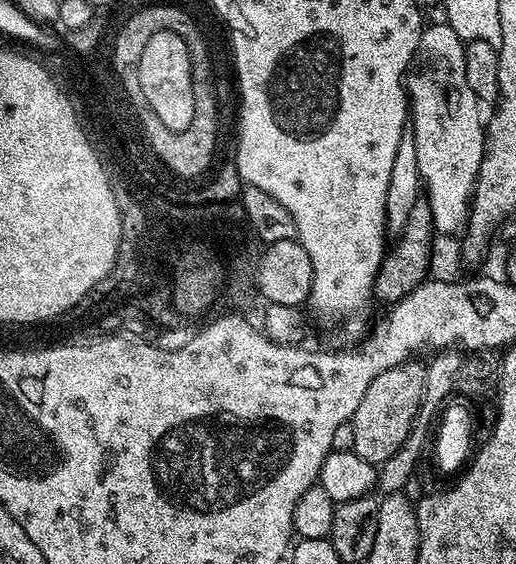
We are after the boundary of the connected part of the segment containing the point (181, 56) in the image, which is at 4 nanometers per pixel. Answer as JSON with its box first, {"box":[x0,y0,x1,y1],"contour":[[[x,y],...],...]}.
{"box":[139,32,193,128],"contour":[[[159,32],[152,34],[143,48],[139,58],[139,81],[143,96],[148,106],[155,112],[160,121],[165,120],[166,126],[181,128],[181,124],[189,124],[189,112],[193,112],[193,100],[189,100],[189,79],[192,78],[192,58],[188,52],[187,43],[177,34]]]}

